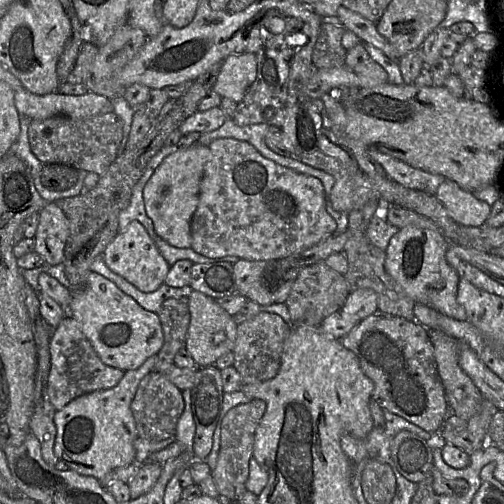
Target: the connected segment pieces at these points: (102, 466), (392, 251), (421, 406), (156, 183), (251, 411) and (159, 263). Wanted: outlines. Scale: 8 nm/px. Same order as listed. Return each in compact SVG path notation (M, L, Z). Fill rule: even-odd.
M158 354L149 357L139 368L125 371L120 382L113 388L96 390L82 395L63 409L56 411L54 422L57 429L55 455L71 470L96 479L110 471L135 462L134 441L139 438L131 403L141 380L153 371Z
M406 226L399 229L388 244L385 270L415 303L455 320L466 320L466 312L456 300L460 277L446 260L449 246L450 242L439 231Z
M377 311L361 320L340 342L358 358L363 372L374 384L371 399L383 410L429 433L440 431L450 408L426 327L414 319L407 320Z
M195 143L181 149L161 162L143 189L146 214L152 220L155 232L174 247L191 247L191 219L199 203L204 167L210 158L209 146Z
M253 399L246 404L230 409L222 421L218 461L211 474L221 500L238 501L246 491L245 484L249 476L249 462L253 457L255 433L265 414L266 407L265 401Z
M132 221L127 229L118 233L103 253L104 262L114 273L120 275L137 289L145 293L156 291L169 272L170 265L160 254L155 242L145 227L138 221Z

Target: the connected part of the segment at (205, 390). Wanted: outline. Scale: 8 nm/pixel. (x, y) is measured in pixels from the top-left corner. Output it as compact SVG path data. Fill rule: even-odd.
M215 365L200 367L191 389L191 408L196 426L194 455L205 461L213 447L213 435L223 407L221 372Z

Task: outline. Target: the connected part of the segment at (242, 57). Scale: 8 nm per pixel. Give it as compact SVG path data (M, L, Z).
M250 52L231 54L221 62L220 71L213 90L221 98L239 103L257 74L256 56Z

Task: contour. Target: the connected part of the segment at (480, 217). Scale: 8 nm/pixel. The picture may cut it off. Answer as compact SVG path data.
M446 179L437 189L436 198L449 216L460 226L479 227L486 223L491 206L463 190L456 182Z

